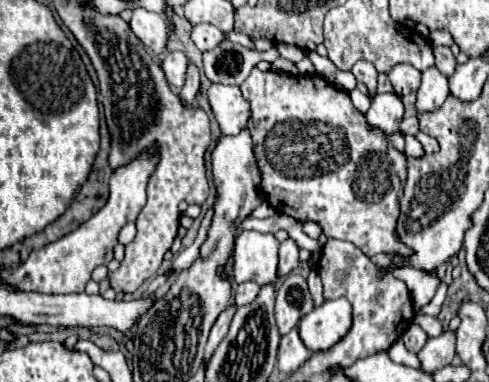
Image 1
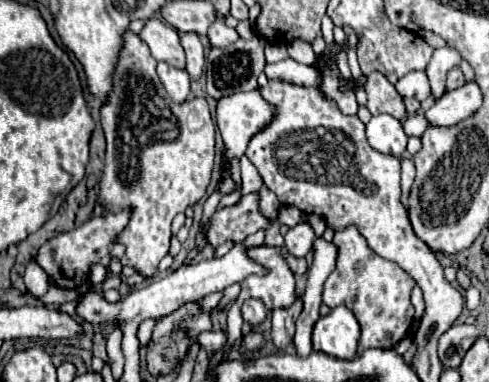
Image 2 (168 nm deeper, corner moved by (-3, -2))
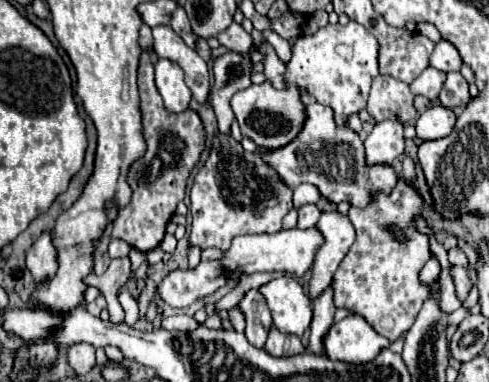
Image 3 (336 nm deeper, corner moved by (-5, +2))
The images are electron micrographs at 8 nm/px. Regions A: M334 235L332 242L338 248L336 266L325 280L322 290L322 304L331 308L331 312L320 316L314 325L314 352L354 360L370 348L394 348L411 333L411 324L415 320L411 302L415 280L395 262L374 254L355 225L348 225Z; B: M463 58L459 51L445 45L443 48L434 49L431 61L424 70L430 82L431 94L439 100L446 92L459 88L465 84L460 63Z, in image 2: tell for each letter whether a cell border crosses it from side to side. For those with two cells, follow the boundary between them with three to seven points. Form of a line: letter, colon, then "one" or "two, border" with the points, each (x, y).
A: two, border (331, 309), (336, 305), (343, 305), (354, 315), (359, 327), (357, 355)
B: two, border (458, 66), (454, 65), (446, 73), (446, 91)

